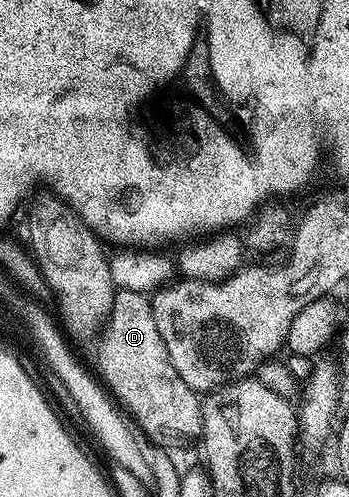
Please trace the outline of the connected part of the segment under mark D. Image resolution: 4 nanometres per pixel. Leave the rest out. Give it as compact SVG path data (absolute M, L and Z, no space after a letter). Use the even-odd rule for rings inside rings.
M116 290L111 315L98 343L98 378L117 400L118 406L130 416L134 426L140 432L144 431L143 435L148 440L170 448L194 444L202 436L203 405L200 396L189 389L181 377L177 377L177 369L173 369L169 361L165 341L161 341L161 333L157 333L157 321L153 321L151 301L146 294Z

